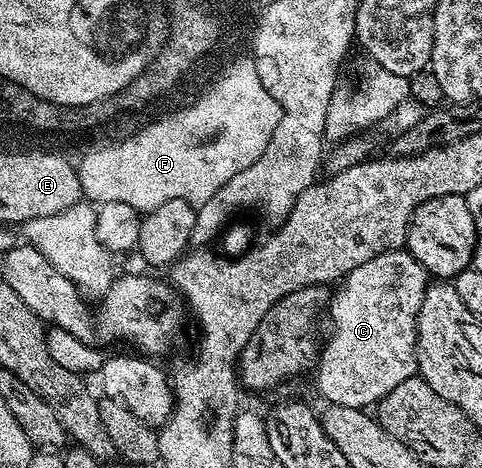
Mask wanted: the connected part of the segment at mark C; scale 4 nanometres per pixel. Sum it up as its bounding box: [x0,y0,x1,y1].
[314,249,429,410]

